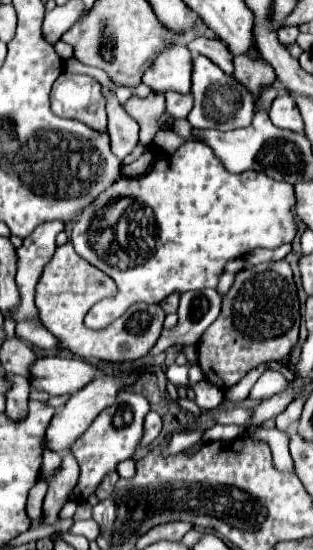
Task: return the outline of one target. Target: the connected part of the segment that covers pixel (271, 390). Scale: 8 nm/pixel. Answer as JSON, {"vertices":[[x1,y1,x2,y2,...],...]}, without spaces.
{"vertices":[[268,370,260,376,260,380,256,382,256,386,252,388,250,392,250,400,262,400,266,396,272,396,272,394,278,394,286,388,288,380,284,378,284,374,276,372,276,370]]}

